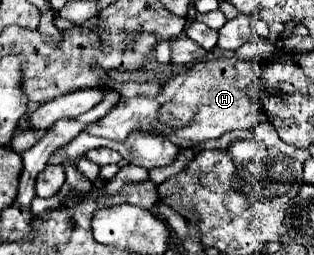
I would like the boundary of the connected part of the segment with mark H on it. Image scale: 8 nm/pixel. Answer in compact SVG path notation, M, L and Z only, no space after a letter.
M220 56L216 60L198 62L188 72L166 82L162 92L154 98L136 96L120 100L108 116L86 126L86 132L122 142L130 132L142 130L160 134L178 148L190 148L202 140L220 138L232 130L254 130L256 124L268 122L262 106L248 92L248 88L260 78L260 70L260 62L240 60L236 56Z

